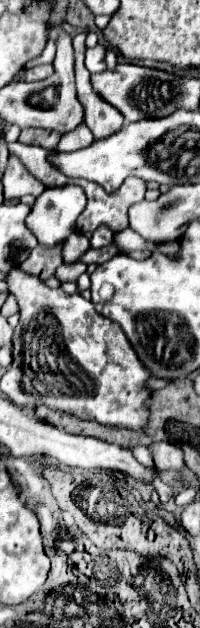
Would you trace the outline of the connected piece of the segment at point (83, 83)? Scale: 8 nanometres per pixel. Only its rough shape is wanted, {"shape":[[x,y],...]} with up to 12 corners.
{"shape":[[86,32],[72,38],[76,90],[94,140],[116,134],[124,116],[94,94],[84,68]]}

